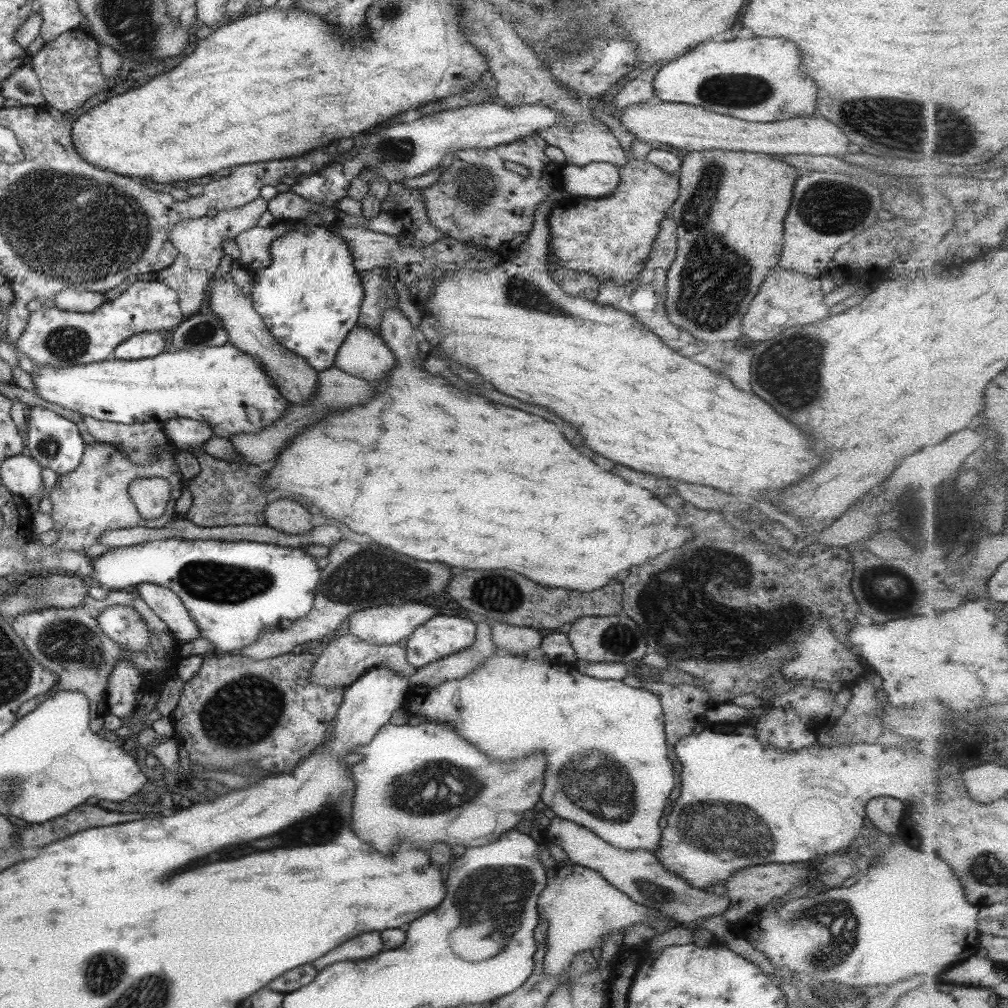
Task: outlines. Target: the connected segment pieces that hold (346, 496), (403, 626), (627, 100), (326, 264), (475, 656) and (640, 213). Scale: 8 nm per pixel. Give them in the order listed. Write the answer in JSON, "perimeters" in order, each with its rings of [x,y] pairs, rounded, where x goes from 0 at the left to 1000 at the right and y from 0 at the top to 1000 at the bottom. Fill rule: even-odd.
{"perimeters":[[[[394,304],[384,305],[380,308],[377,318],[377,331],[375,334],[389,348],[392,363],[384,367],[382,375],[386,379],[386,385],[380,389],[374,389],[364,401],[360,403],[344,403],[340,409],[334,413],[324,413],[322,417],[313,417],[314,421],[307,423],[303,429],[295,431],[281,442],[278,450],[267,466],[263,466],[259,478],[255,485],[268,488],[269,486],[284,486],[288,489],[289,495],[295,499],[305,499],[316,505],[315,516],[323,519],[336,517],[346,526],[354,530],[364,530],[370,538],[376,538],[378,542],[384,542],[390,548],[402,550],[412,556],[422,556],[422,558],[438,558],[441,562],[457,562],[463,565],[485,565],[485,563],[503,563],[509,565],[527,577],[539,579],[539,581],[549,581],[549,583],[564,583],[564,585],[574,585],[574,587],[586,587],[596,581],[600,581],[606,573],[610,573],[614,567],[624,565],[628,562],[638,562],[642,556],[650,554],[656,548],[662,548],[670,542],[676,542],[680,536],[688,532],[686,525],[672,522],[672,513],[668,505],[658,501],[652,494],[648,494],[646,489],[638,484],[626,482],[618,478],[614,472],[608,472],[600,466],[596,466],[592,460],[588,460],[584,454],[576,452],[572,446],[566,444],[566,440],[559,435],[559,431],[549,423],[547,419],[533,415],[529,411],[503,405],[491,399],[485,399],[481,395],[455,389],[447,383],[443,383],[439,377],[416,369],[418,363],[406,361],[411,355],[415,355],[415,338],[412,335],[413,328],[410,327],[404,315],[396,309]]],[[[412,597],[368,602],[346,609],[344,625],[346,629],[354,631],[354,633],[361,635],[364,639],[388,640],[393,639],[396,635],[406,633],[406,630],[414,621],[432,610],[434,610],[432,603]]],[[[650,63],[650,64],[636,67],[627,73],[628,79],[625,78],[616,89],[613,89],[614,93],[608,96],[608,101],[610,101],[608,104],[614,111],[626,104],[650,100],[646,83],[649,73],[657,64]]],[[[307,211],[292,223],[283,233],[269,239],[268,263],[256,268],[254,280],[249,282],[249,304],[257,312],[269,334],[284,347],[301,355],[314,369],[331,362],[336,343],[353,323],[360,285],[354,275],[355,268],[350,265],[350,255],[344,241],[332,233],[316,213]]],[[[473,617],[471,633],[467,640],[416,662],[408,671],[404,672],[405,681],[428,683],[438,677],[455,675],[455,673],[467,669],[467,665],[475,663],[491,647],[493,647],[493,643],[487,636],[486,621],[483,621],[481,617]]],[[[641,158],[620,160],[613,168],[614,182],[608,191],[598,196],[552,196],[543,212],[544,252],[563,268],[587,272],[593,281],[607,278],[620,283],[634,274],[642,260],[646,241],[655,227],[655,218],[674,190],[673,174],[664,174]]]]}

